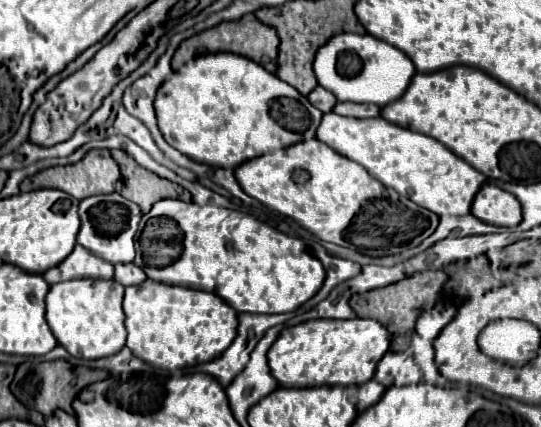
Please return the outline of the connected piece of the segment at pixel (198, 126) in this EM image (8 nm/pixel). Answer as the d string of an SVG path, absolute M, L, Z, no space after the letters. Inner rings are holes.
M232 52L198 56L172 72L156 92L154 110L158 128L172 148L220 168L234 168L266 152L310 140L322 118L322 112L294 86Z

